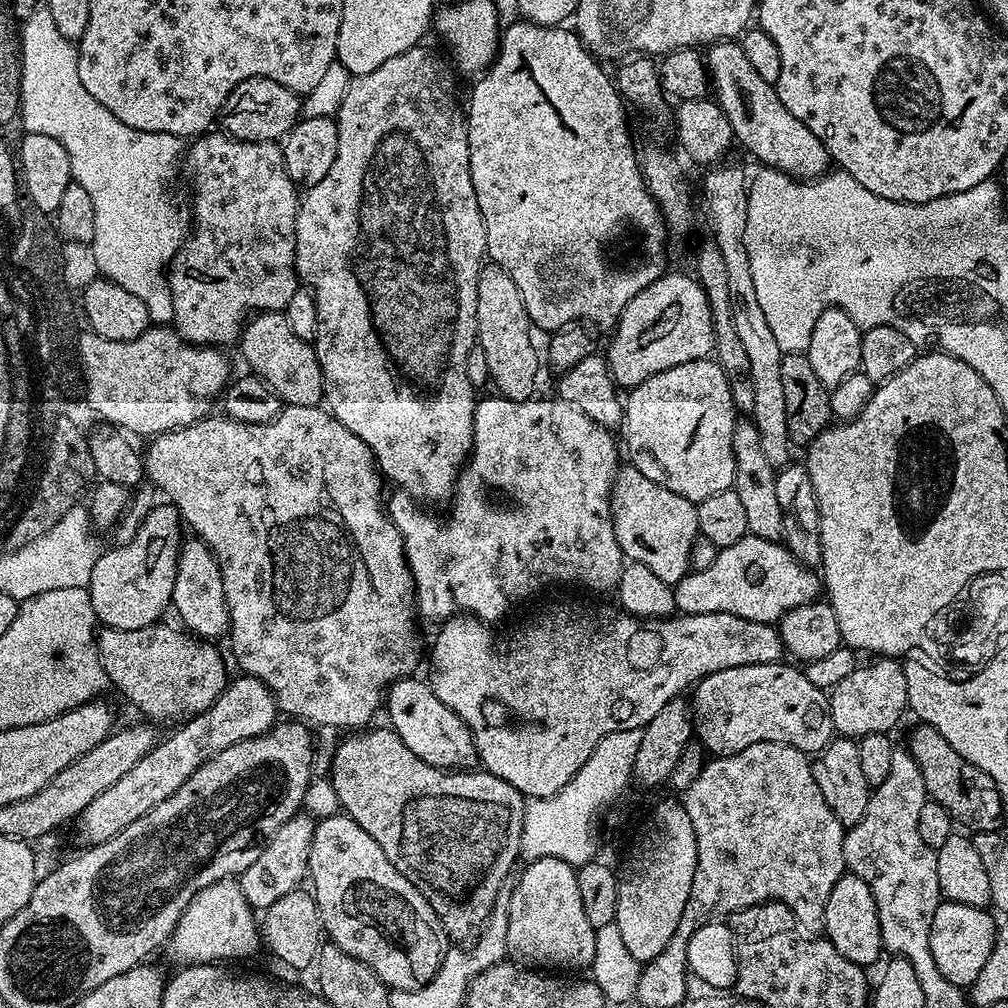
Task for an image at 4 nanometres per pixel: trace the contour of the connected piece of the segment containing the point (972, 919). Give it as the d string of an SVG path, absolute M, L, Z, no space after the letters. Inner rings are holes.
M944 900L934 910L934 922L930 922L930 954L934 954L934 966L942 970L942 974L950 982L961 986L970 986L982 974L982 966L986 966L986 958L990 958L990 950L994 950L998 920L988 908L962 906L958 902Z

